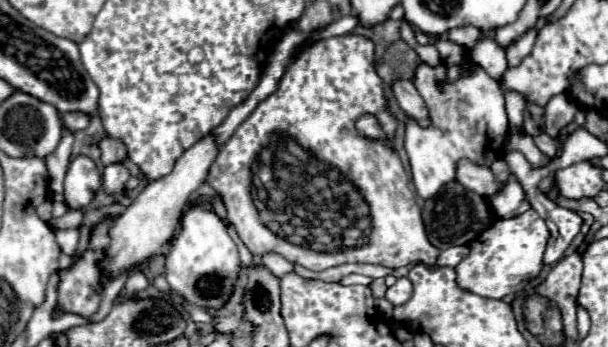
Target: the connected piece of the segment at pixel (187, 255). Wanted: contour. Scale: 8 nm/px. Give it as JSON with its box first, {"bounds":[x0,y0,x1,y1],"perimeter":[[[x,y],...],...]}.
{"bounds":[165,207,241,309],"perimeter":[[[193,207],[185,209],[183,229],[175,237],[171,251],[165,255],[165,267],[167,283],[187,303],[197,305],[201,309],[221,309],[233,293],[235,281],[241,271],[241,261],[237,245],[225,231],[223,221],[211,211]]]}

